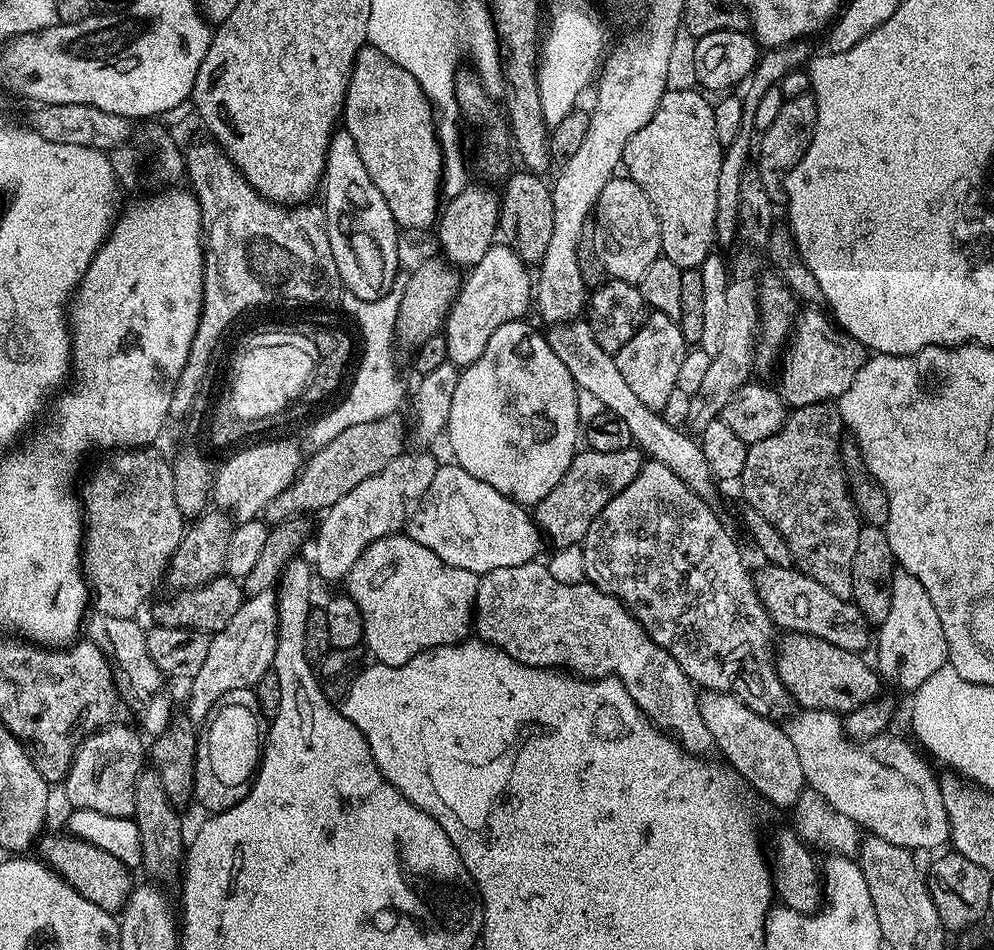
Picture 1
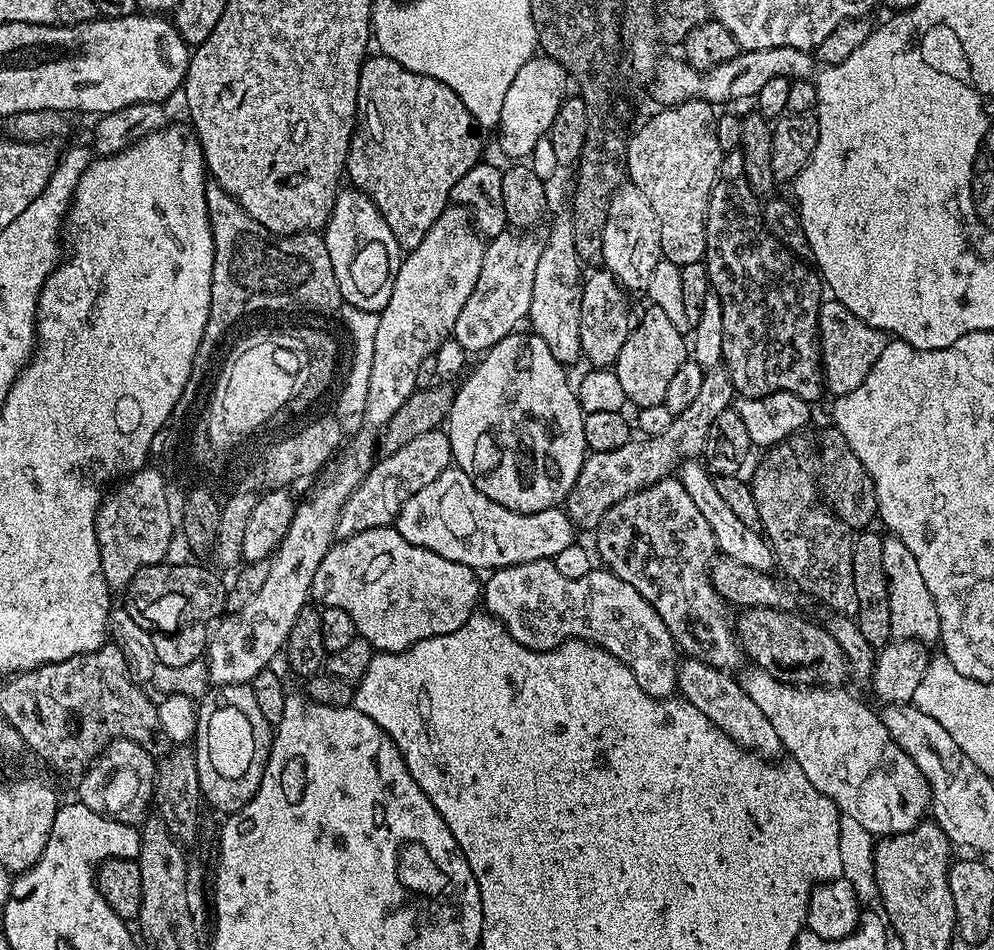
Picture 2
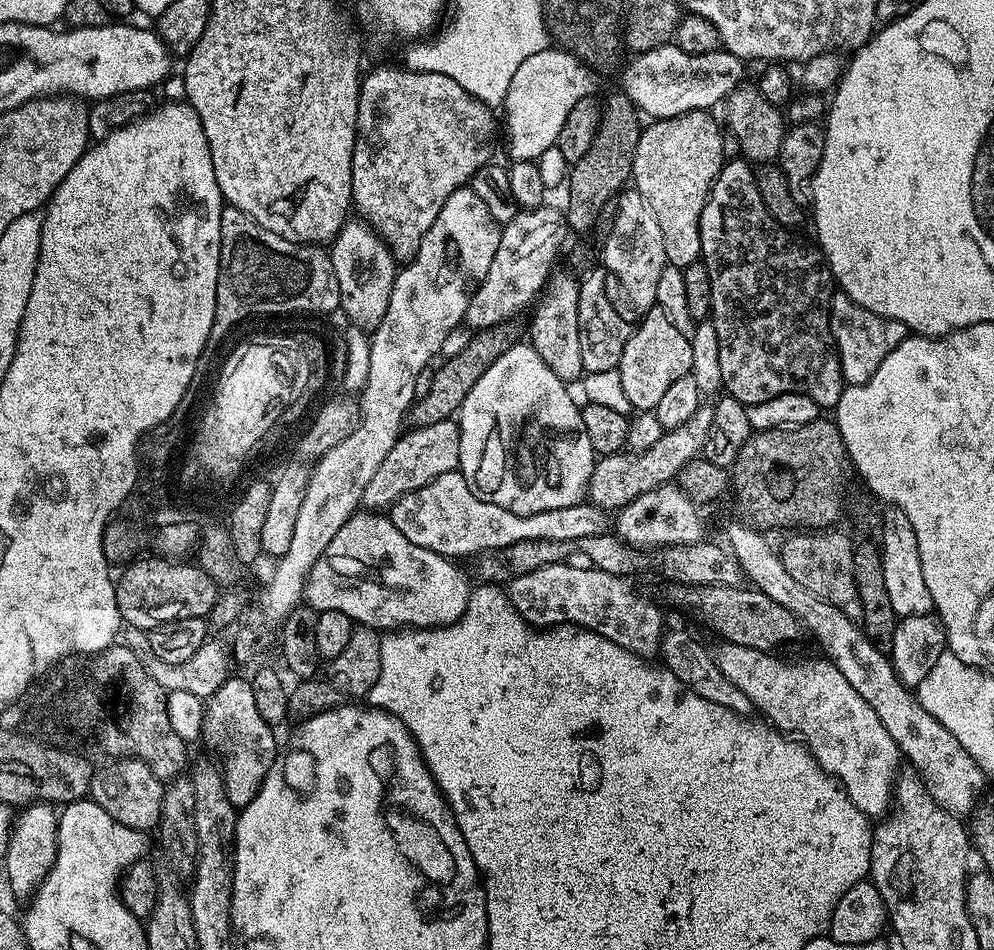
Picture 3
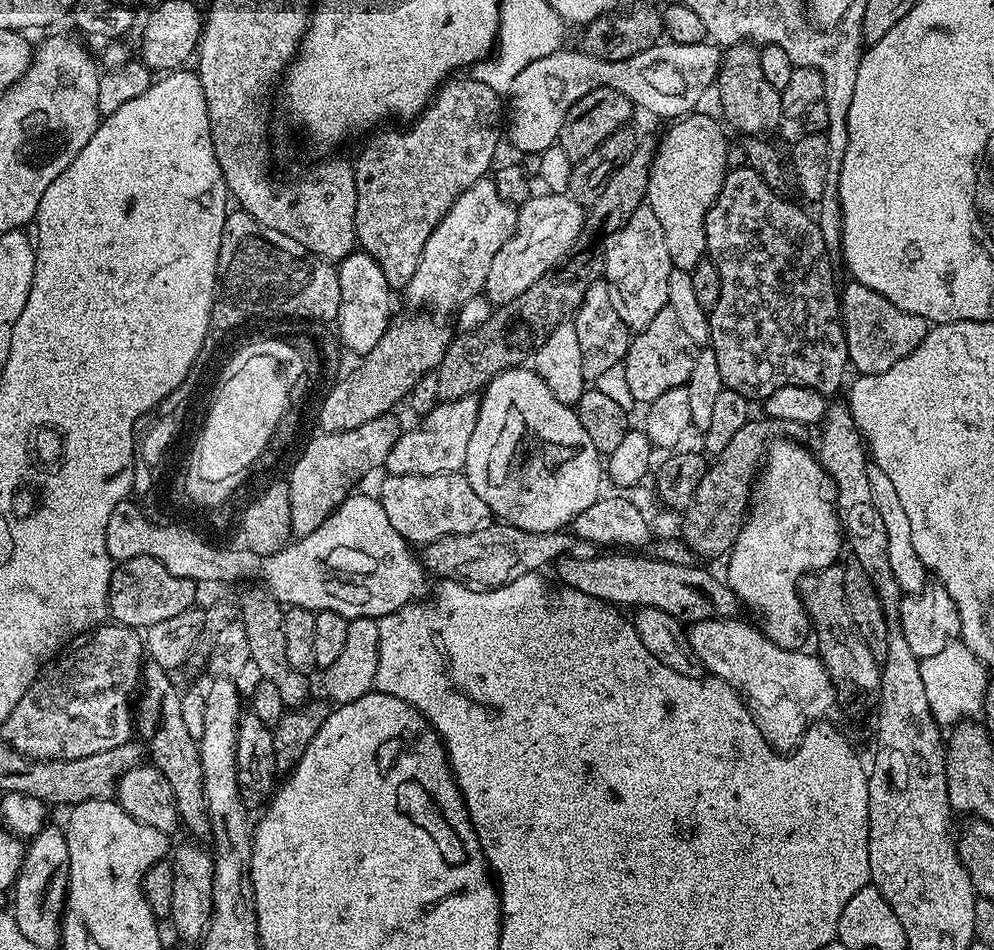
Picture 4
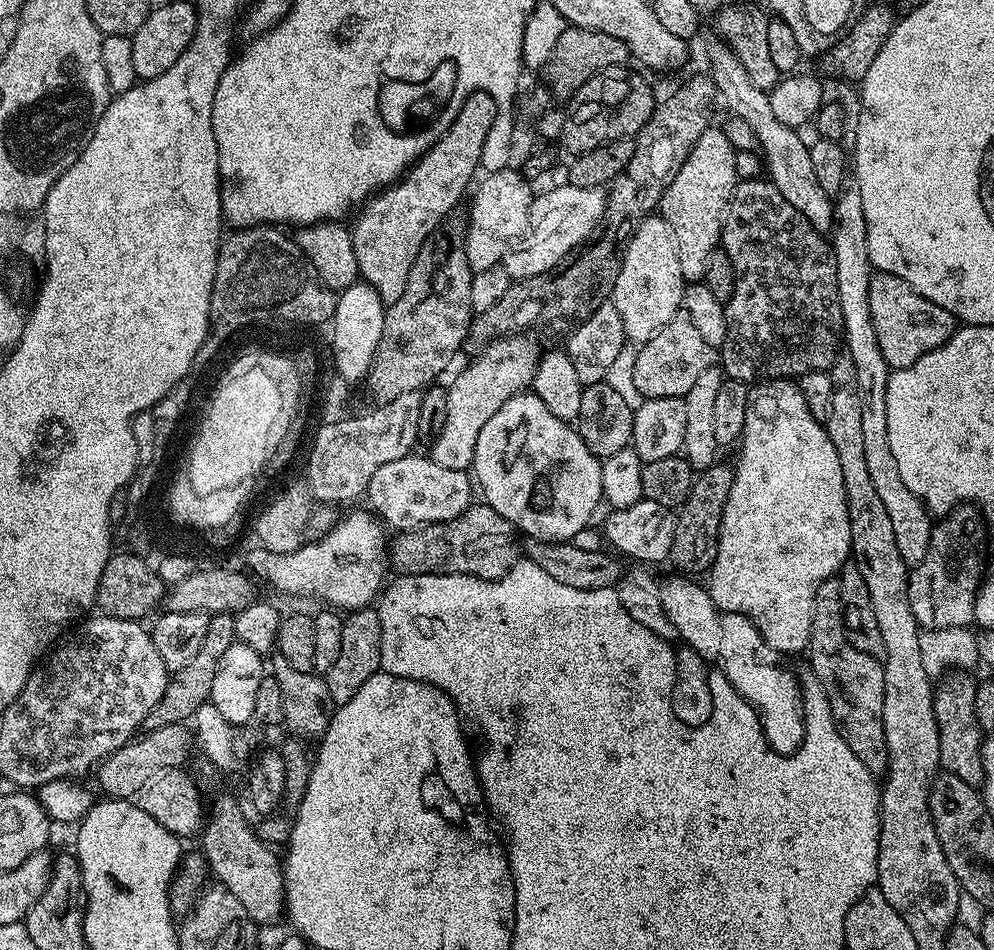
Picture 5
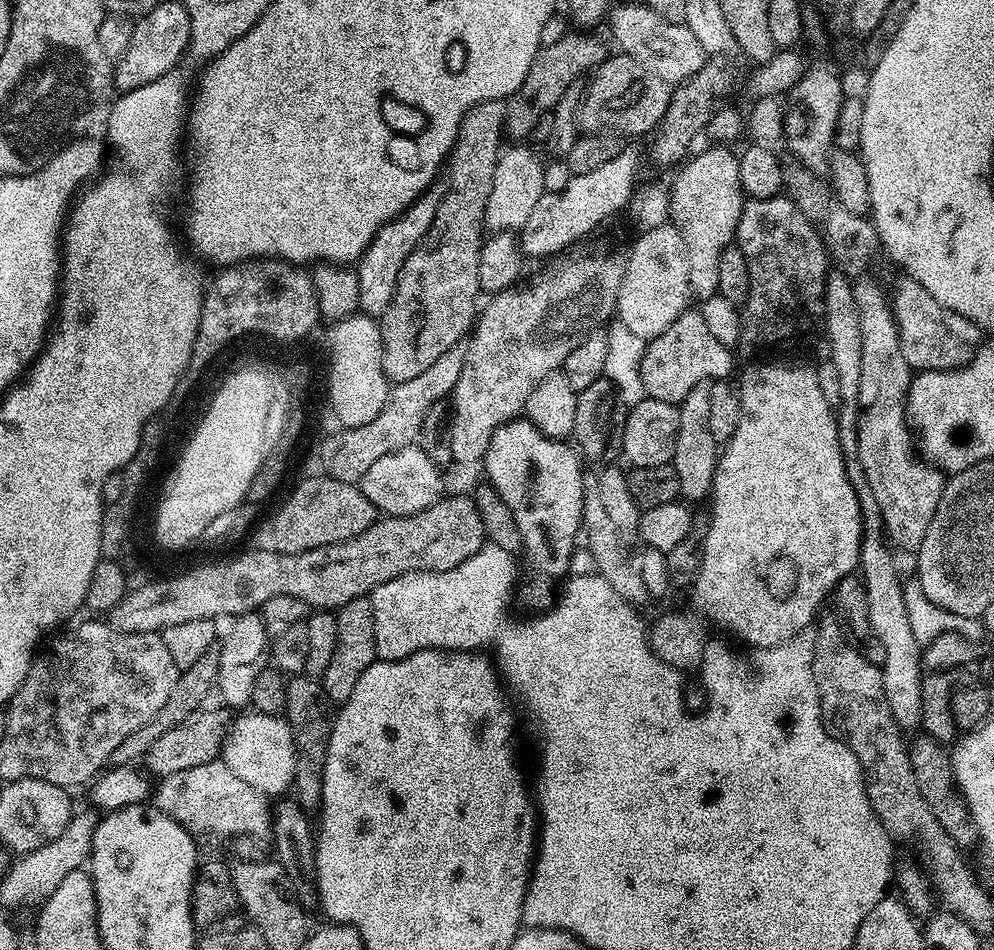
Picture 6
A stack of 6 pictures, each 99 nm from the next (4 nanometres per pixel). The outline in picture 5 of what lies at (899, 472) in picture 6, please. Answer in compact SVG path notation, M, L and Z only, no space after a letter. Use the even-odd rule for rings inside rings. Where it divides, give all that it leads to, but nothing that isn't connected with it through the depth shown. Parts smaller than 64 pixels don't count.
M845 187L835 197L830 243L838 266L838 302L842 306L844 319L842 340L846 345L847 356L858 370L858 391L862 393L862 438L866 441L866 466L870 469L874 490L878 490L878 498L882 498L886 514L890 514L894 538L898 542L898 554L902 554L909 566L915 566L922 562L922 558L926 558L934 524L928 521L930 513L926 505L913 492L906 490L902 478L898 478L894 454L890 454L886 438L886 386L890 369L886 358L882 358L882 350L874 334L874 322L870 318L868 295L874 269L866 246L866 218L862 210L862 198L855 187Z

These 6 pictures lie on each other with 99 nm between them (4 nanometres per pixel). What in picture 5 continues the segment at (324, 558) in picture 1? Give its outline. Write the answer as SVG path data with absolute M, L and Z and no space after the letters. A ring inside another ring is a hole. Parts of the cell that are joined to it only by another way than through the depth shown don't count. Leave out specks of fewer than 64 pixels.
M513 334L511 336L498 336L489 340L483 348L475 353L476 357L453 378L452 384L447 385L446 420L442 430L431 441L430 455L438 466L446 466L446 470L471 469L474 458L474 446L478 442L478 434L482 434L482 426L502 410L502 406L511 396L518 395L531 385L532 375L536 373L536 363L540 361L542 348L539 348L528 334Z

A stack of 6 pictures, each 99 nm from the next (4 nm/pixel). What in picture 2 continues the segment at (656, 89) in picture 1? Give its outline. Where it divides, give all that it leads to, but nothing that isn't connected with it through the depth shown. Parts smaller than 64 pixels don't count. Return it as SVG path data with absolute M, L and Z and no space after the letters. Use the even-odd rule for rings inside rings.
M564 214L552 224L548 232L548 240L543 241L538 258L538 266L534 270L534 294L530 294L530 310L526 317L531 331L535 332L546 346L550 346L550 354L558 358L558 362L571 366L581 359L580 319L582 318L582 265L580 256L574 246L574 230L571 215Z

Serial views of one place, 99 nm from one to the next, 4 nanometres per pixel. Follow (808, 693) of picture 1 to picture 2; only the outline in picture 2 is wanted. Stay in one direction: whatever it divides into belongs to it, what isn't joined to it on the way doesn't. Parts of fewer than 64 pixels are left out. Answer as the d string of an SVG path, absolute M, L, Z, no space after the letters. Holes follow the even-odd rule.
M745 608L735 617L736 638L743 655L753 665L787 684L797 686L840 686L849 679L848 660L842 646L823 623L815 624L784 608Z

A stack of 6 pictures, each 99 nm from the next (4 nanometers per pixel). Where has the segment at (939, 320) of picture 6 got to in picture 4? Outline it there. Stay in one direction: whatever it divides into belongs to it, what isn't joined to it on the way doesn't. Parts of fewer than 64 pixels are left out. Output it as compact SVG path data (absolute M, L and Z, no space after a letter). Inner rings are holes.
M848 282L840 295L840 315L844 321L844 337L848 343L851 367L861 376L877 376L894 362L906 358L928 336L929 323L918 314L900 310L894 302L882 298L865 284Z

